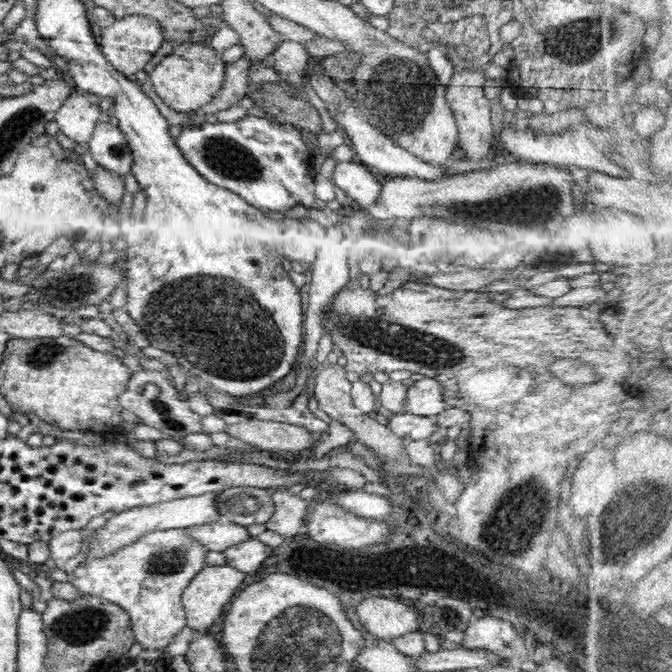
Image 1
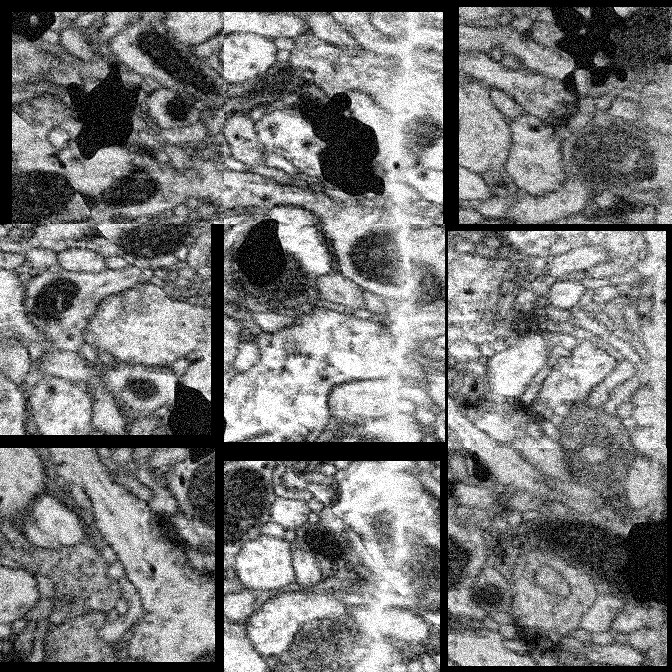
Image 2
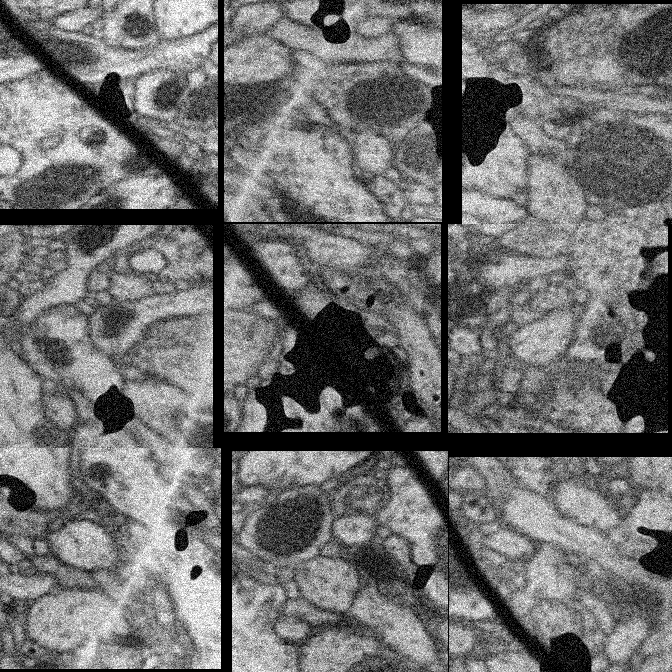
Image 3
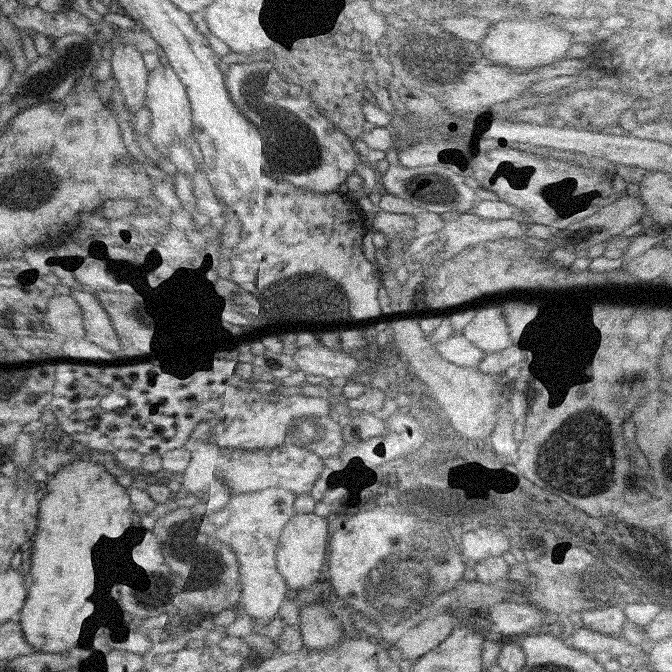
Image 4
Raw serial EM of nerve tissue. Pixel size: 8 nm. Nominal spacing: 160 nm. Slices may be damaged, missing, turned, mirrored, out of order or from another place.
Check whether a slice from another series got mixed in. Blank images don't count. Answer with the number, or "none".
none

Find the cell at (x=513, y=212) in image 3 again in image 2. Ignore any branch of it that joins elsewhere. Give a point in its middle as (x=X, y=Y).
(x=435, y=188)

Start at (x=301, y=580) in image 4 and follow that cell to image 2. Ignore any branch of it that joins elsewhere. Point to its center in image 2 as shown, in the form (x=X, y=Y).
(x=264, y=563)

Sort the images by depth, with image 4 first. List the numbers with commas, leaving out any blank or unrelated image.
4, 1, 2, 3

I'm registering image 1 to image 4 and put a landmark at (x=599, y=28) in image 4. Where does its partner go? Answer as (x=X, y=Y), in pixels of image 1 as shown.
(x=511, y=50)

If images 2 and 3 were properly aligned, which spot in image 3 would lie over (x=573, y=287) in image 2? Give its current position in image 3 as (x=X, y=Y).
(x=579, y=283)

